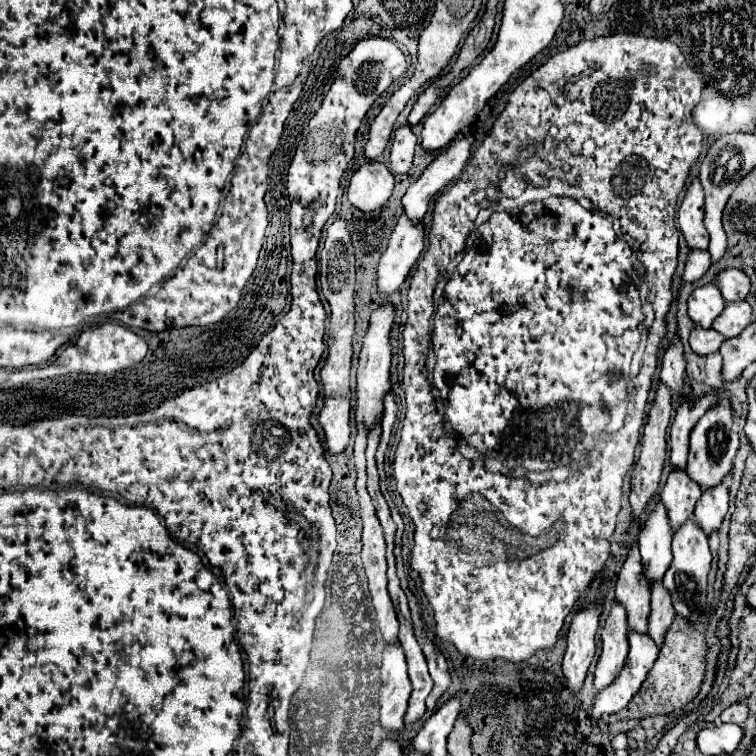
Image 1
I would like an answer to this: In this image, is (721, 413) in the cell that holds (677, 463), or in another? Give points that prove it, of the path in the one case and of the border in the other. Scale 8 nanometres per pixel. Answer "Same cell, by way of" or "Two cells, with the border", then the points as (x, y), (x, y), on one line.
Two cells, with the border (685, 471), (687, 468), (690, 434), (694, 426), (700, 421), (700, 418), (704, 417), (706, 410), (711, 409), (720, 400)

